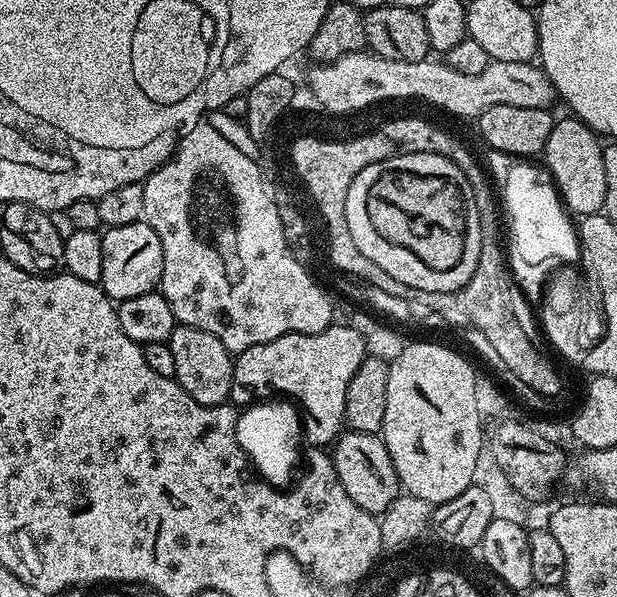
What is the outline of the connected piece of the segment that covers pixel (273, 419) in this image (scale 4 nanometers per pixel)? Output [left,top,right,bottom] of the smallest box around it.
[236,399,303,491]

